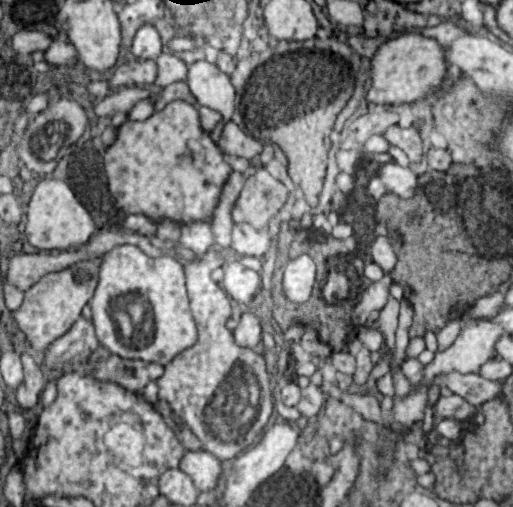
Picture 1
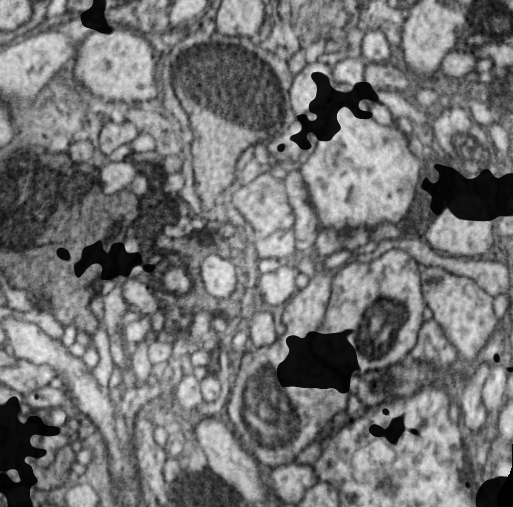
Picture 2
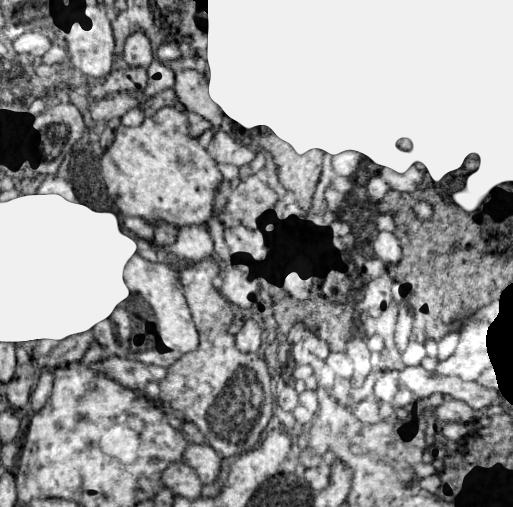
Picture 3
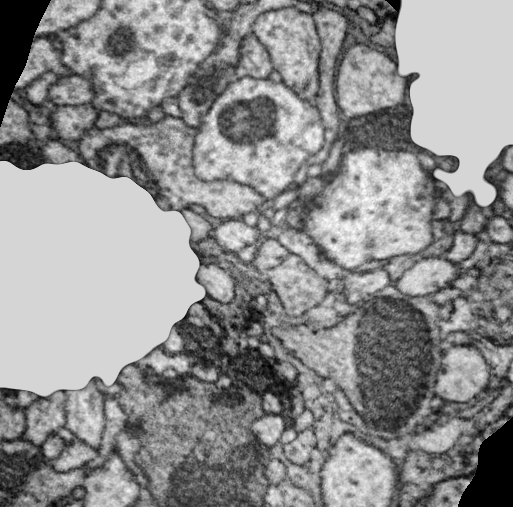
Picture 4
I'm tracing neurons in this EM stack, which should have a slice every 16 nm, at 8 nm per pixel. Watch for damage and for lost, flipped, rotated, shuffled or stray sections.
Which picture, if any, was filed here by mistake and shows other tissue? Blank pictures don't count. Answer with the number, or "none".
none

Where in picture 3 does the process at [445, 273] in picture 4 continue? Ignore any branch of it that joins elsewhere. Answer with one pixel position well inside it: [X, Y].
[199, 96]

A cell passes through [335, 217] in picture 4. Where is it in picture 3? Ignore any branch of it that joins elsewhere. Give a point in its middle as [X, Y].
[157, 172]

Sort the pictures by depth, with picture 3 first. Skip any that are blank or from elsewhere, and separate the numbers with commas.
3, 1, 2, 4

